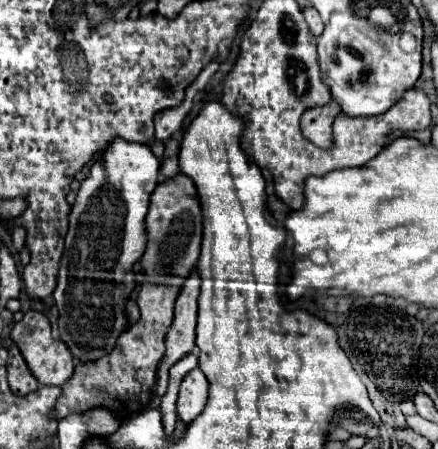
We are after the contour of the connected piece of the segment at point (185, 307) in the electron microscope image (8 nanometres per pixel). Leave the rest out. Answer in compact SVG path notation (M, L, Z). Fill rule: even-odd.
M195 266L182 287L182 293L176 299L174 321L166 335L166 355L162 359L162 365L158 367L158 385L156 385L156 395L154 395L154 401L150 403L150 407L158 407L158 399L166 393L170 365L174 365L186 353L199 354L195 341L200 285L200 277Z

